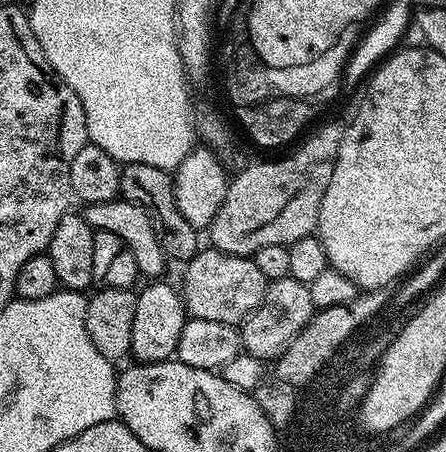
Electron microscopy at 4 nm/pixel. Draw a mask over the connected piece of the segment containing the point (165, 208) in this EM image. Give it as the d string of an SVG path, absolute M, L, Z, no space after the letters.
M126 163L119 171L119 192L127 202L137 204L137 208L145 211L145 216L153 220L157 240L161 248L167 253L168 259L179 261L179 264L186 264L188 260L199 253L201 249L200 231L193 229L189 220L181 216L181 208L177 208L175 199L175 183L172 175L161 168L153 168L153 164Z

